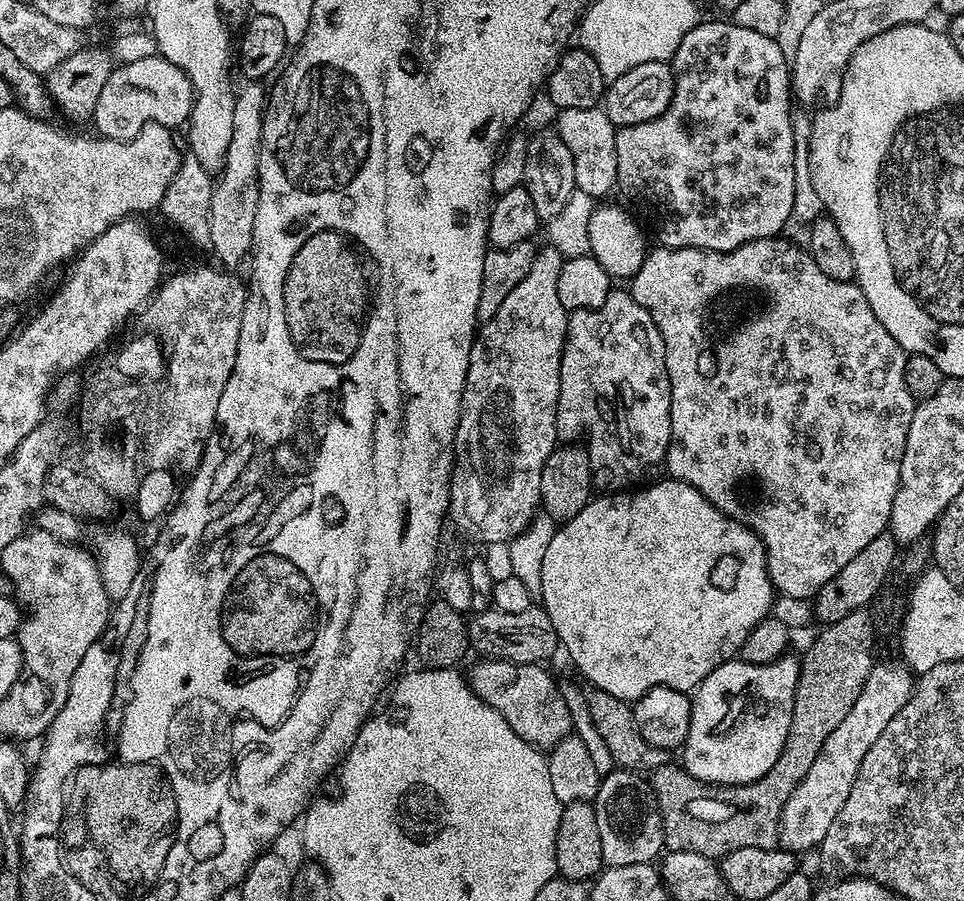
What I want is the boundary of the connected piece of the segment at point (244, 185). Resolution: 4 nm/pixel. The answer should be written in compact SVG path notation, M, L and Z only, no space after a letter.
M248 82L245 85L241 92L235 93L234 134L231 135L224 164L212 185L212 201L210 202L212 252L224 264L236 264L243 256L245 259L251 253L254 214L258 210L258 194L260 193L258 162L266 107L266 88L263 88L263 83L260 82Z

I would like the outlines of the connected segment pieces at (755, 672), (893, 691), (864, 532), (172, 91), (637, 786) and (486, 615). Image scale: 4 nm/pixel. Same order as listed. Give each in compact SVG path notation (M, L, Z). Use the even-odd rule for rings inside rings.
M792 654L769 664L727 660L694 689L690 730L682 745L682 766L703 784L749 784L761 780L784 749L800 661Z
M904 662L898 664L880 664L873 667L866 678L862 692L854 706L850 706L850 714L842 718L842 723L822 746L818 758L814 758L814 766L800 780L800 785L793 790L780 819L779 847L789 852L803 854L819 849L822 838L826 838L826 830L838 818L838 810L842 810L842 802L850 794L850 786L854 786L854 778L858 774L858 766L862 766L862 758L866 758L866 750L874 746L874 738L886 730L890 718L906 706L912 696L914 673Z
M771 236L754 242L746 242L742 246L738 246L733 252L704 252L700 248L653 247L649 251L648 257L642 262L642 266L636 271L636 275L631 277L630 291L636 301L650 314L650 318L654 318L654 322L662 334L662 342L666 350L666 370L672 387L670 422L672 423L672 438L674 441L668 449L667 475L673 480L681 480L690 486L694 486L714 507L722 510L732 520L737 520L739 524L744 524L747 528L756 532L760 543L768 552L768 576L772 579L773 589L779 595L781 592L782 595L789 596L792 600L804 600L807 596L808 599L815 597L820 588L826 586L826 582L830 582L830 578L834 578L834 574L838 574L838 570L842 570L842 566L846 566L846 562L850 562L850 558L854 558L854 554L858 554L858 550L863 550L873 538L878 538L878 534L882 534L889 527L888 519L894 506L894 494L900 485L902 454L906 450L906 434L910 430L910 418L914 414L917 401L913 400L910 390L906 386L908 356L904 347L893 338L890 330L886 330L886 326L882 322L878 322L874 310L870 310L870 306L866 302L866 294L862 294L859 283L852 280L835 280L826 274L822 274L822 270L818 270L818 262L814 262L811 252L805 250L801 245L800 249L798 245L791 244L790 241L784 239L780 236Z
M159 54L138 62L113 67L91 119L101 137L109 140L129 140L150 123L178 128L185 125L194 106L194 86L186 73Z
M615 768L601 779L599 794L594 803L605 867L651 863L663 851L664 820L651 783L641 776L641 773L631 769Z
M530 605L518 614L499 611L492 607L477 612L469 619L469 637L478 639L480 654L491 659L508 660L513 664L535 664L546 662L556 650L559 651L560 641L550 616L541 605Z

